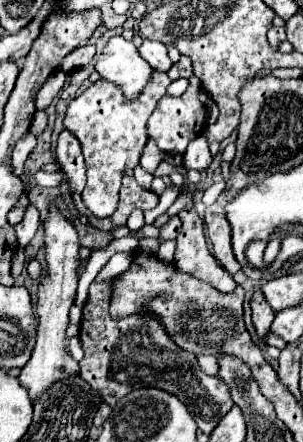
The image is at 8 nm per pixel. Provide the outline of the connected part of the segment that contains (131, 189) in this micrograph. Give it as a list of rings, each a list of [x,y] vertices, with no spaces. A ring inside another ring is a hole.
[[[125,176],[123,178],[123,184],[121,184],[121,200],[119,200],[119,208],[107,216],[107,218],[95,218],[91,216],[89,218],[89,224],[95,226],[97,230],[113,230],[117,226],[123,226],[129,218],[129,214],[139,208],[139,210],[149,210],[149,208],[155,208],[157,202],[159,202],[159,196],[151,190],[145,190],[141,188],[133,176]]]

